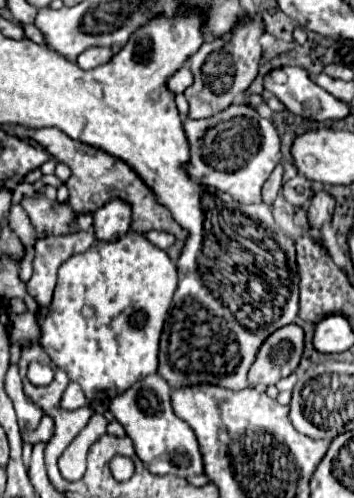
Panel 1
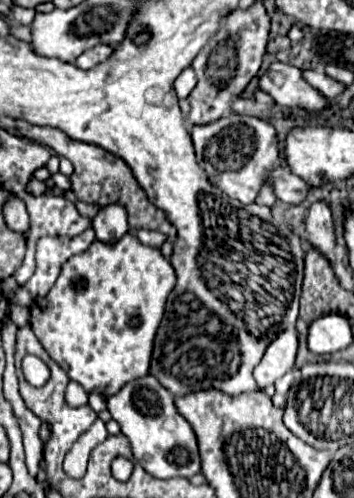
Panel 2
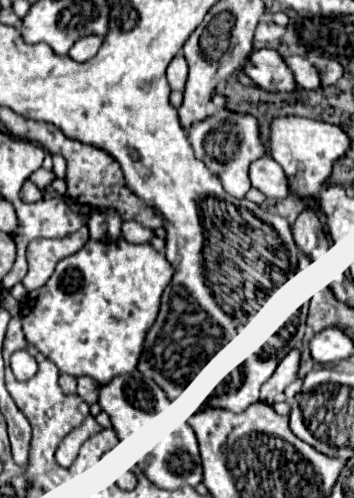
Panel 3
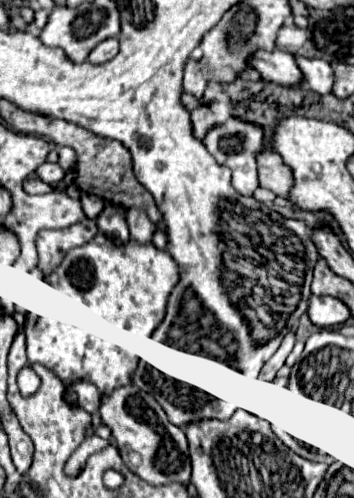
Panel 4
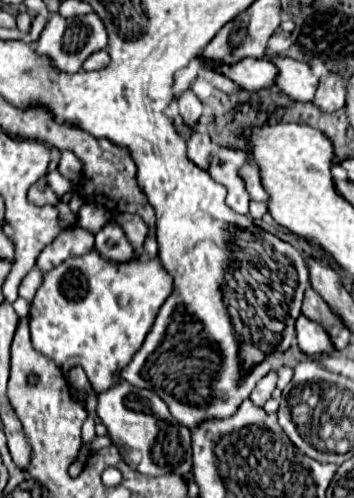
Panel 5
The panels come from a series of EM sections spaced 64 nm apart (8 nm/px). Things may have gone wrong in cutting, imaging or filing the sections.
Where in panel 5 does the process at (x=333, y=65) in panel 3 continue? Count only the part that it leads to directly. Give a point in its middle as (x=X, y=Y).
(x=332, y=94)

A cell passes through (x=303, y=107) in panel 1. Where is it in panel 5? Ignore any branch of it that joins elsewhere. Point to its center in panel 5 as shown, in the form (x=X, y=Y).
(x=252, y=74)

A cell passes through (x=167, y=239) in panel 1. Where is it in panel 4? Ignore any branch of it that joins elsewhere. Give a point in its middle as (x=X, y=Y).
(x=142, y=230)

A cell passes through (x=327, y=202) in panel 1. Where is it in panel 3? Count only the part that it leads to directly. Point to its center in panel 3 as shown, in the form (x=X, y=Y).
(x=308, y=232)

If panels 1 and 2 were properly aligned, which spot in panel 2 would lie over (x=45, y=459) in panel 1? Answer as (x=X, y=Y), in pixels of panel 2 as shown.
(x=48, y=458)

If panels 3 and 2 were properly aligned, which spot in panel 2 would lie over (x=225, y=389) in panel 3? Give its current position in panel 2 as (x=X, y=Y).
(x=220, y=377)

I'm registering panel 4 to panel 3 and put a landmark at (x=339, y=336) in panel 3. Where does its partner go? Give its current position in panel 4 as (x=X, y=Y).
(x=343, y=302)

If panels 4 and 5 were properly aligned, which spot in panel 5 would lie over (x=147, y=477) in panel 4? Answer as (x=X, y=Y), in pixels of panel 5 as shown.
(x=147, y=471)

